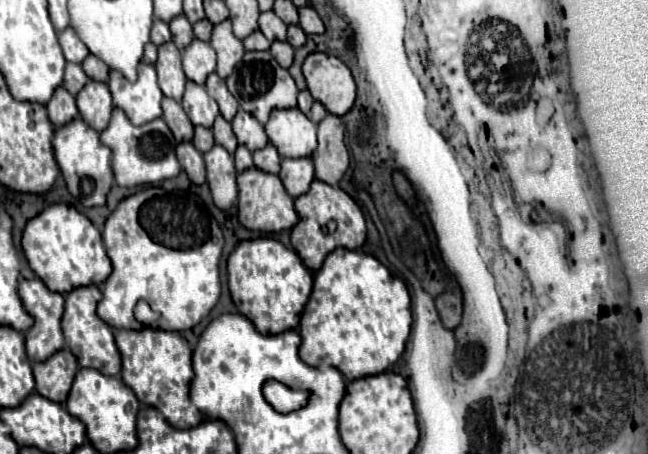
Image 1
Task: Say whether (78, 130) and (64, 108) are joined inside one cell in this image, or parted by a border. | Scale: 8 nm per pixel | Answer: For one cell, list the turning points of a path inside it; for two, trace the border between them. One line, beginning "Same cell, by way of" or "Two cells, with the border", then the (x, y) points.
Two cells, with the border (56, 128), (69, 124), (69, 122), (72, 122), (79, 116)

